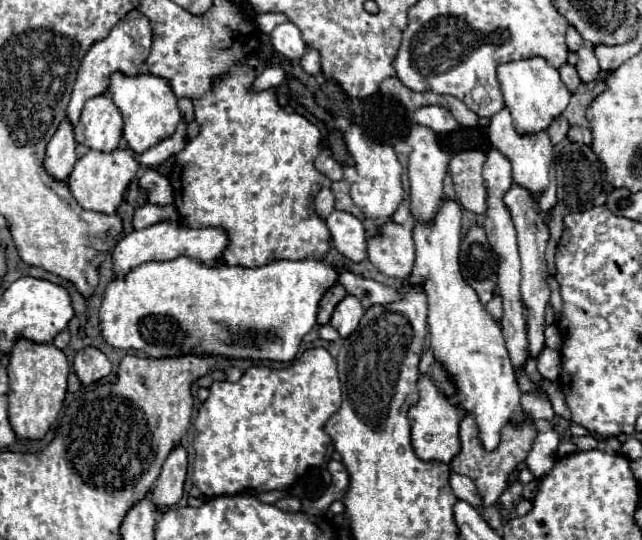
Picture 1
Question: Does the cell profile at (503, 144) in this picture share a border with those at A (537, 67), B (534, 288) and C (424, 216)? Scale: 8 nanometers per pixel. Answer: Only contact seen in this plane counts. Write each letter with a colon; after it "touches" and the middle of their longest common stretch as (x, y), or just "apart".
A: touches (514, 126)
B: touches (526, 189)
C: apart

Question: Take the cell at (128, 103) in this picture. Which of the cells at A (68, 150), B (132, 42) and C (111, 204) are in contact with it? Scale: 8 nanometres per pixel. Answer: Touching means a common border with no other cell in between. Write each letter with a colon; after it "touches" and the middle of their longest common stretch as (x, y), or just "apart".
A: apart
B: touches (123, 72)
C: touches (132, 151)

